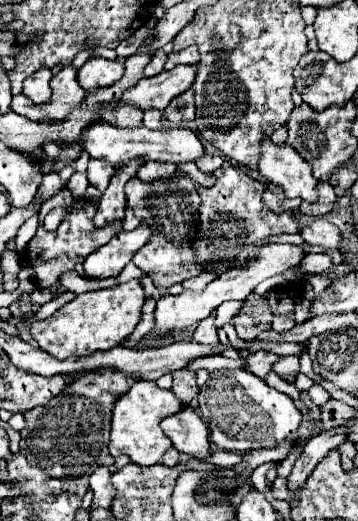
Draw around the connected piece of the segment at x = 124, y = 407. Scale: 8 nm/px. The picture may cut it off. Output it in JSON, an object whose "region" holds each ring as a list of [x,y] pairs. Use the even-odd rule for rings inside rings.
{"region":[[[135,381],[133,387],[123,393],[113,407],[113,419],[111,419],[111,441],[109,441],[109,453],[113,457],[117,455],[129,455],[133,463],[145,467],[155,465],[161,461],[161,455],[173,445],[171,439],[161,431],[159,421],[175,411],[179,411],[183,403],[175,399],[171,391],[159,389],[155,381]]]}

